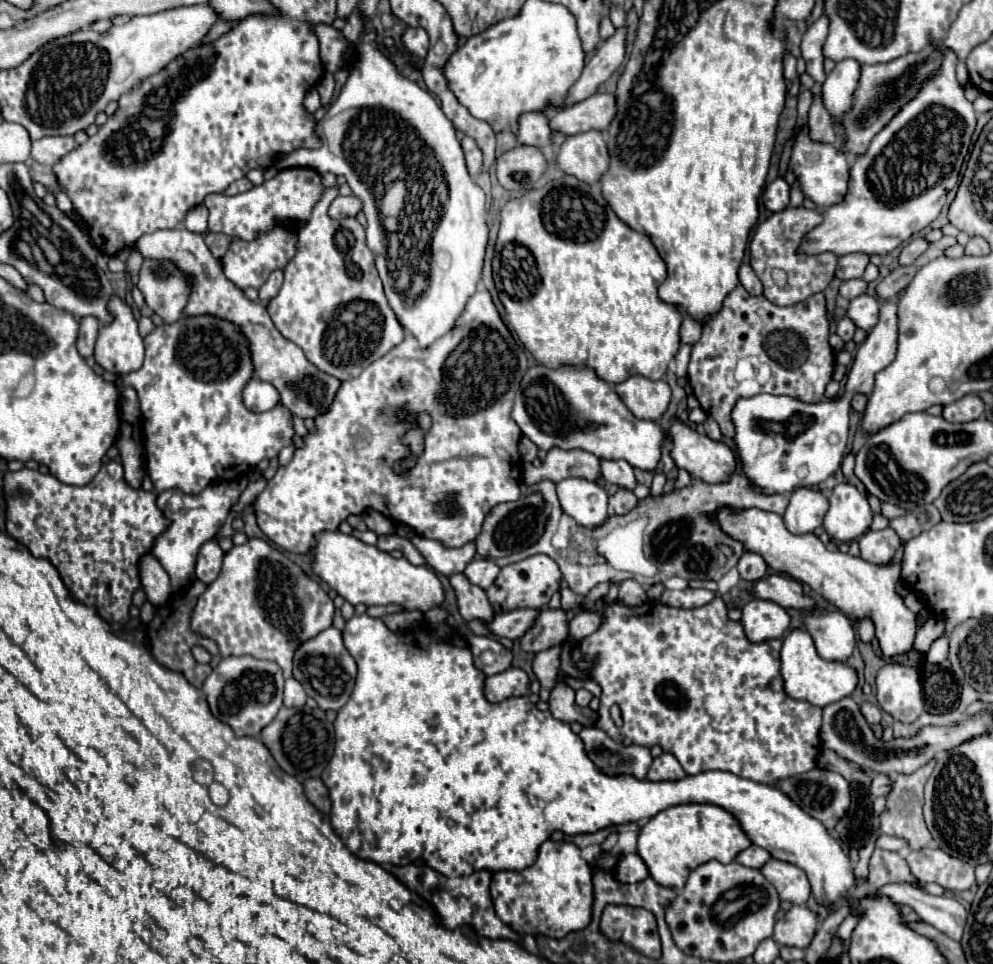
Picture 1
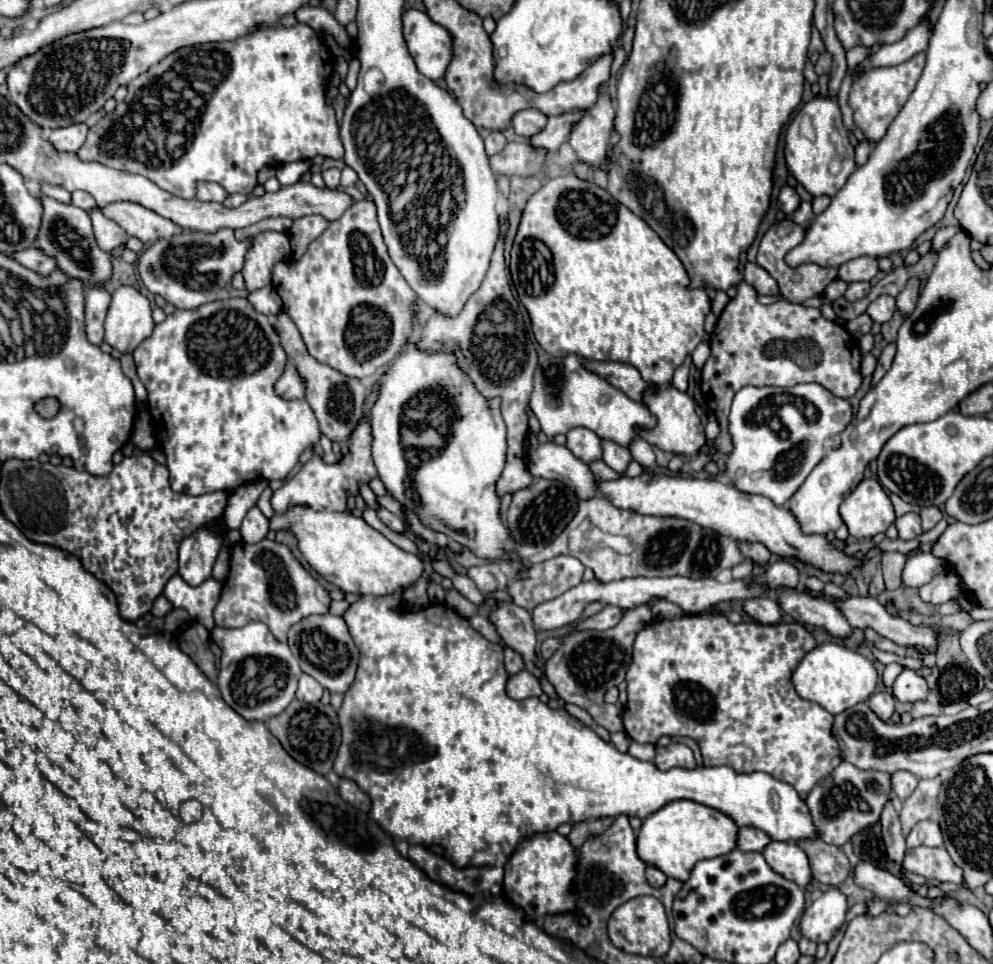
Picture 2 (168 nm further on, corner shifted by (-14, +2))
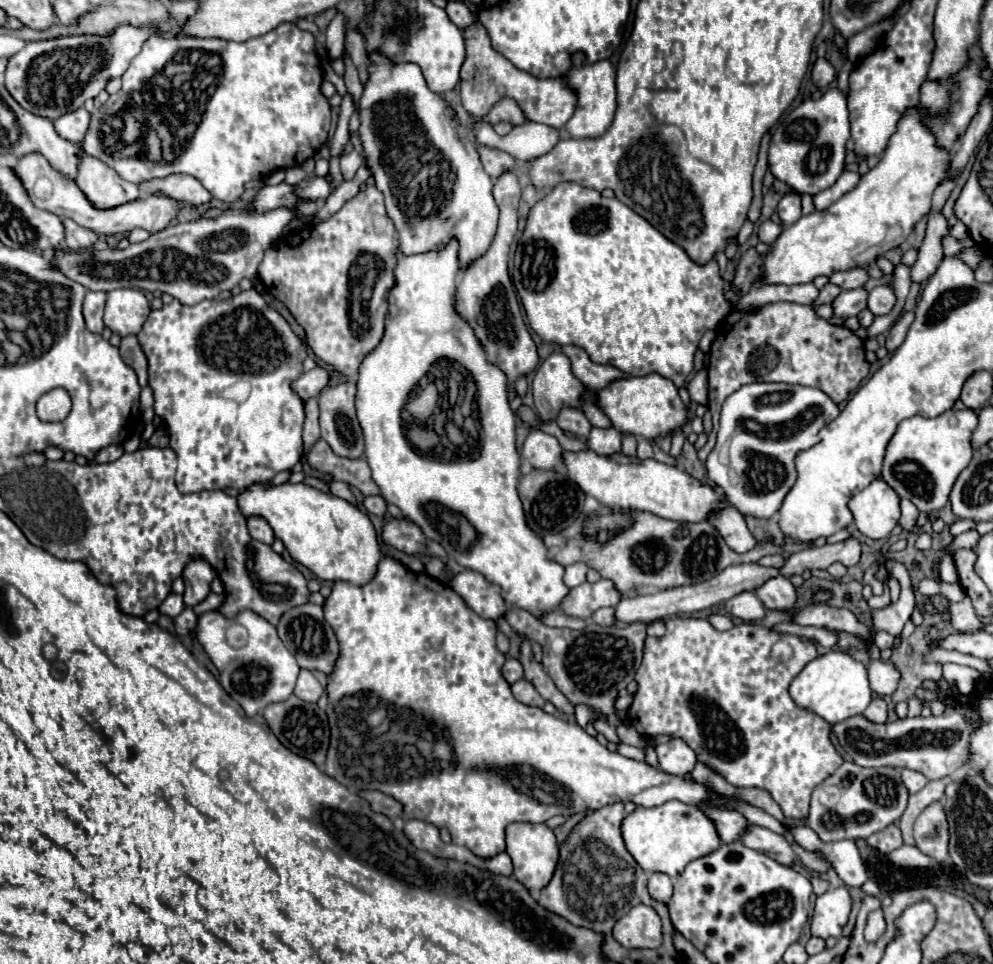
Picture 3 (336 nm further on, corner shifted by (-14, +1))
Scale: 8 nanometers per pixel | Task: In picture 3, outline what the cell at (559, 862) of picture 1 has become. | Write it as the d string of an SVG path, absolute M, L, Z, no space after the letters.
M510 823L506 827L506 853L514 861L514 877L528 889L540 891L540 885L548 883L552 869L556 869L556 849L558 841L544 823Z

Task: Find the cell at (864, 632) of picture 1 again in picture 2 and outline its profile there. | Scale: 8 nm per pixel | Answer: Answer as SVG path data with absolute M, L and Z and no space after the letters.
M914 554L908 558L904 572L902 572L902 586L904 588L920 588L928 584L936 574L944 570L944 562L934 554Z

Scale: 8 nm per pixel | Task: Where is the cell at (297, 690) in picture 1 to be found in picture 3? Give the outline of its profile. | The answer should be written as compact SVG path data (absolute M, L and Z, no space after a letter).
M302 669L300 675L298 675L298 683L296 683L294 695L300 697L302 701L316 703L322 693L324 693L324 687L316 681L316 677L308 669Z

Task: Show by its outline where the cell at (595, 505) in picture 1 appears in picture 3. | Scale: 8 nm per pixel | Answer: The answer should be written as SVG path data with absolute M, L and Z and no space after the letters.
M530 429L528 437L522 445L522 457L530 461L534 469L554 469L560 465L560 453L562 447L556 437L540 431Z

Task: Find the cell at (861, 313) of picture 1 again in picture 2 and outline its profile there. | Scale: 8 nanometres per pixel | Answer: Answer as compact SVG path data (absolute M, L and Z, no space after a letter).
M878 296L878 298L868 306L868 310L866 310L866 314L868 314L874 322L878 322L878 324L888 322L888 320L894 316L894 312L896 312L896 306L894 306L894 298L892 298L892 296Z

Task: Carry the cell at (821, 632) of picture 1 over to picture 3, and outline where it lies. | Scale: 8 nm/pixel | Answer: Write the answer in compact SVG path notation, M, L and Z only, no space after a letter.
M776 575L754 589L754 595L764 603L766 609L788 611L796 603L796 589L788 577Z

